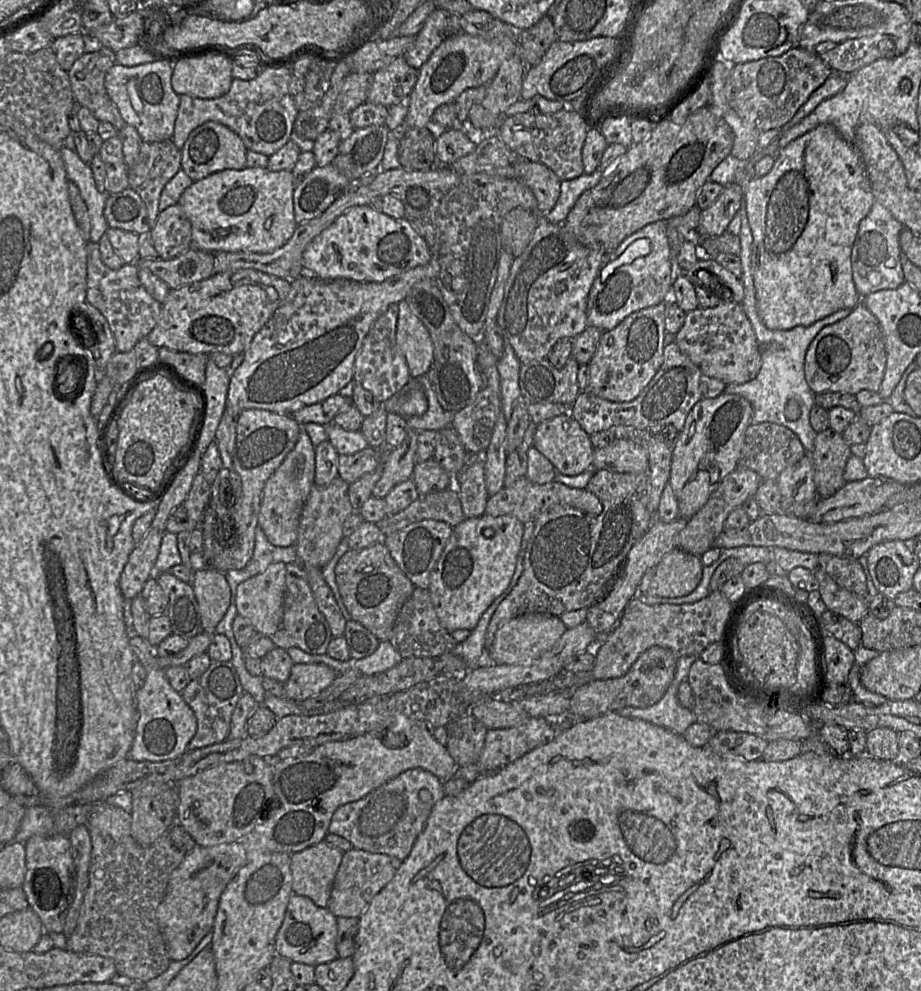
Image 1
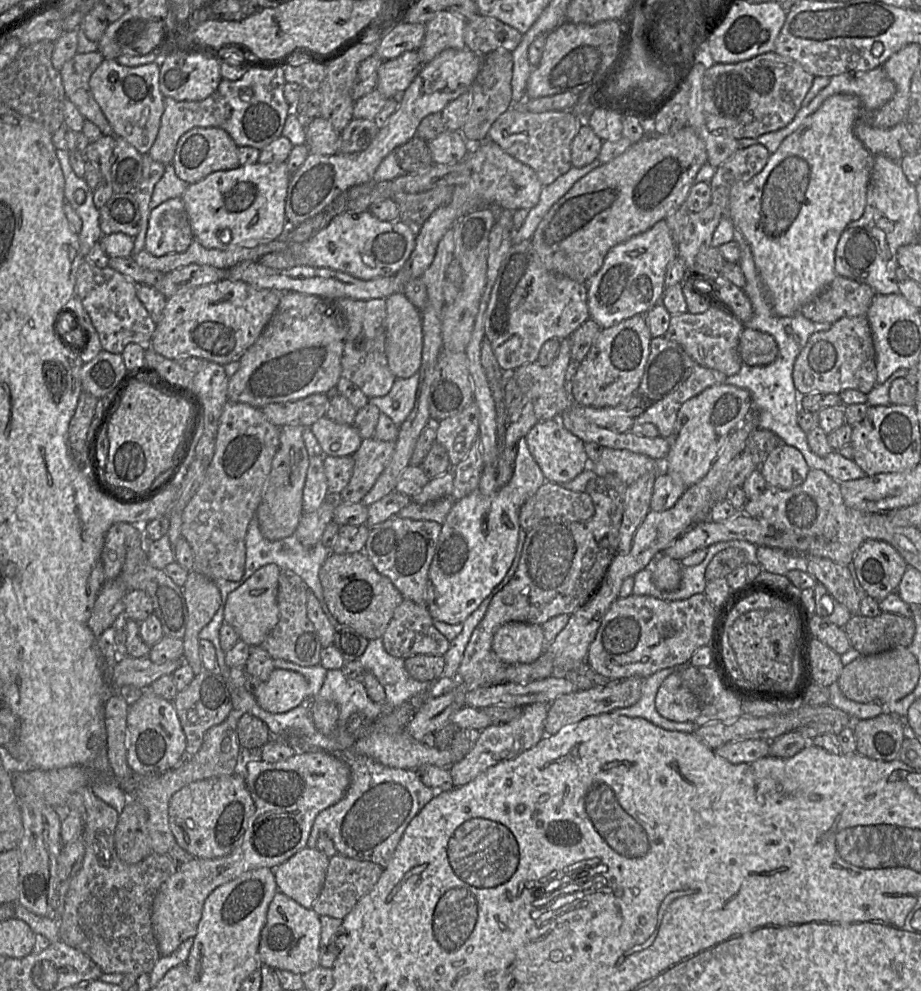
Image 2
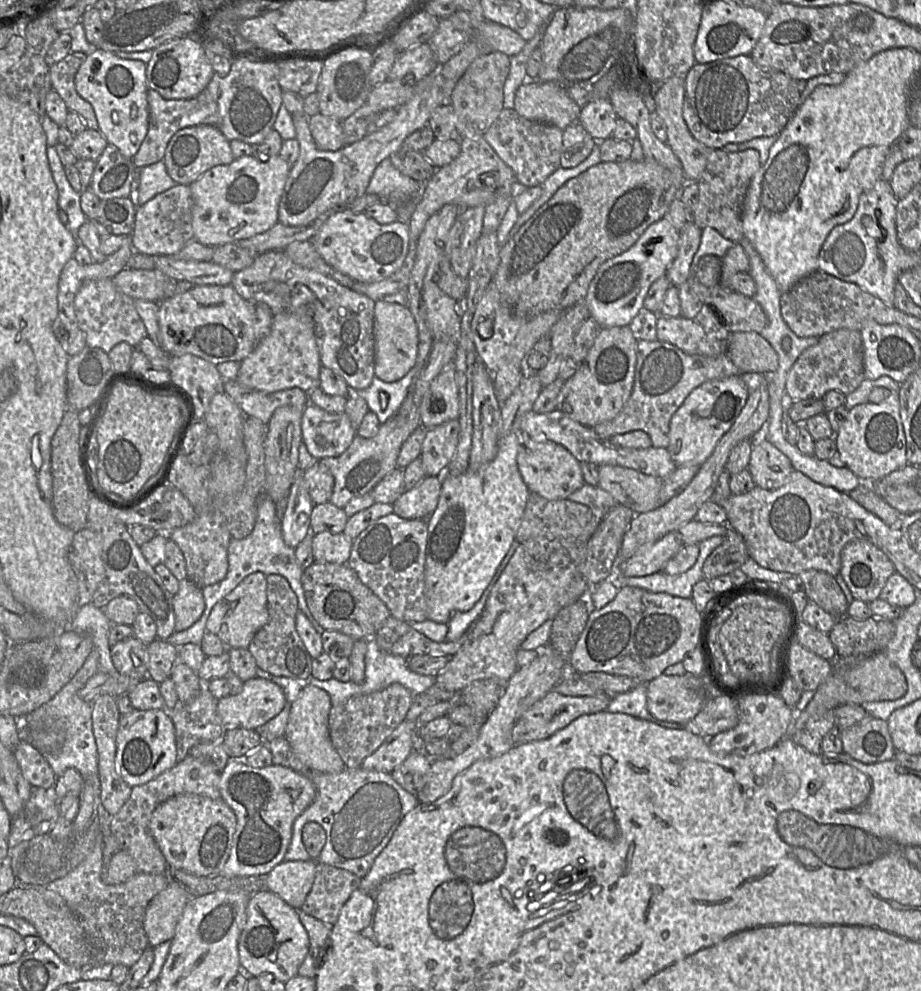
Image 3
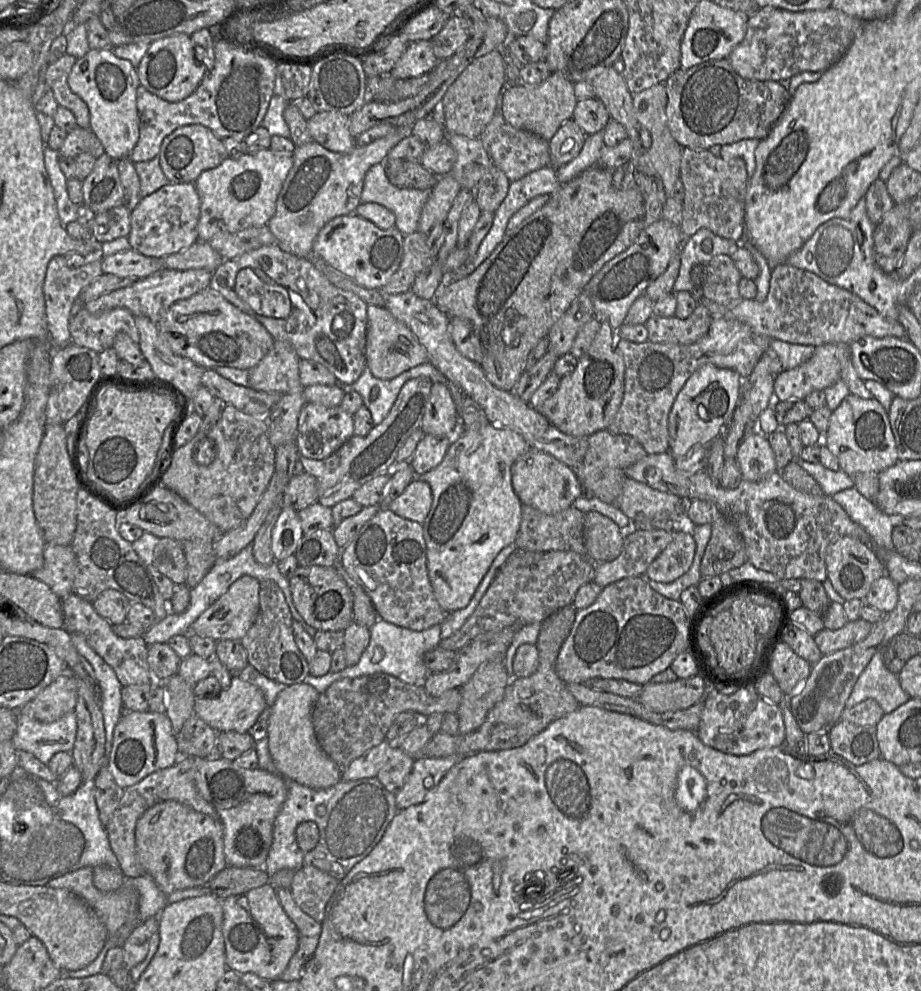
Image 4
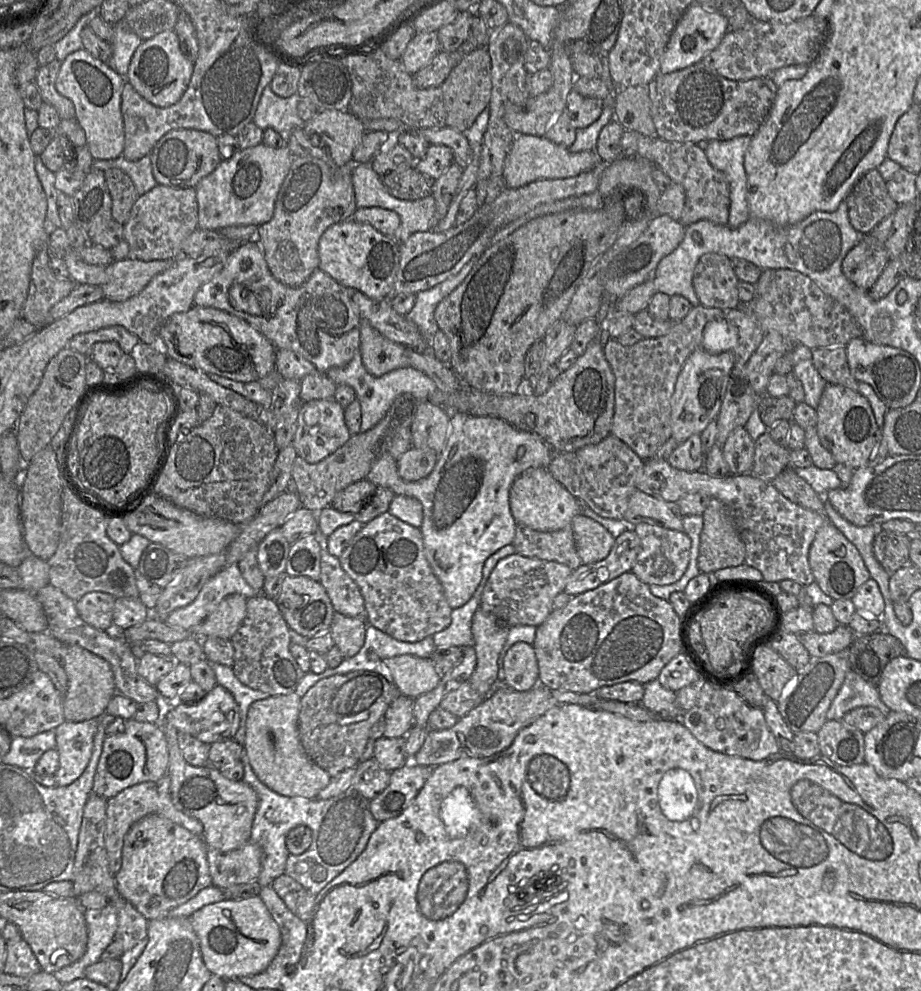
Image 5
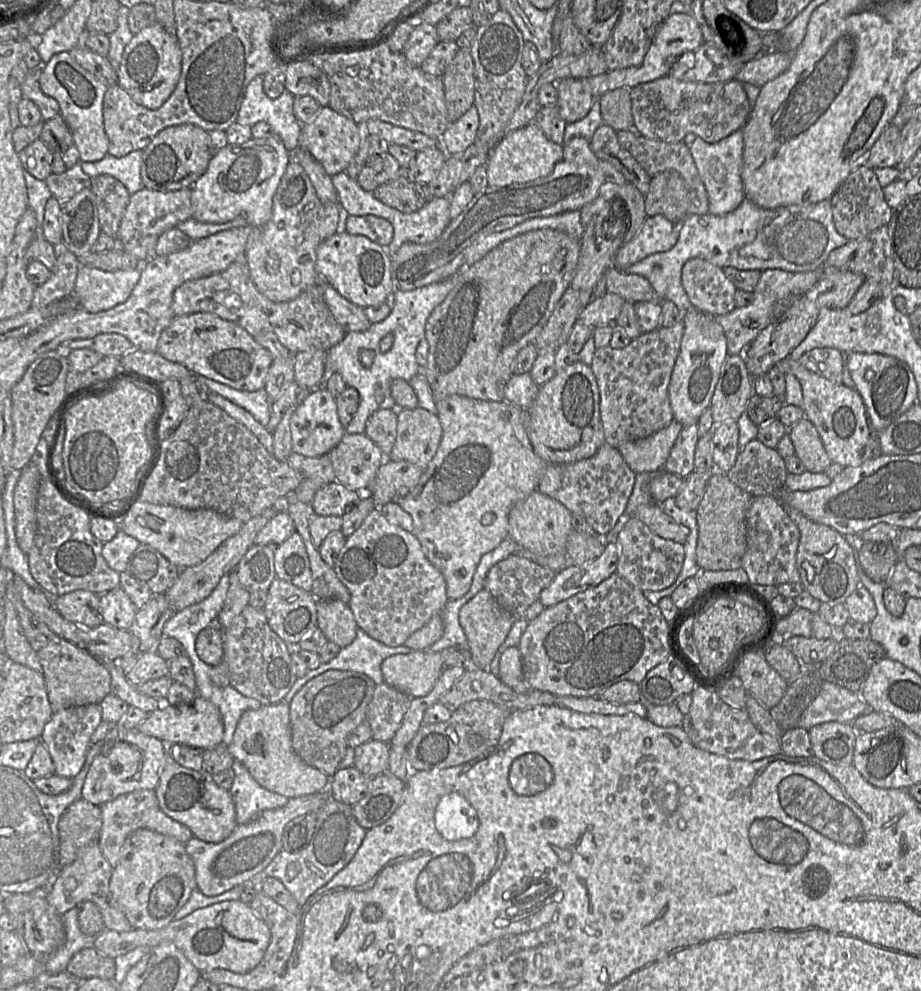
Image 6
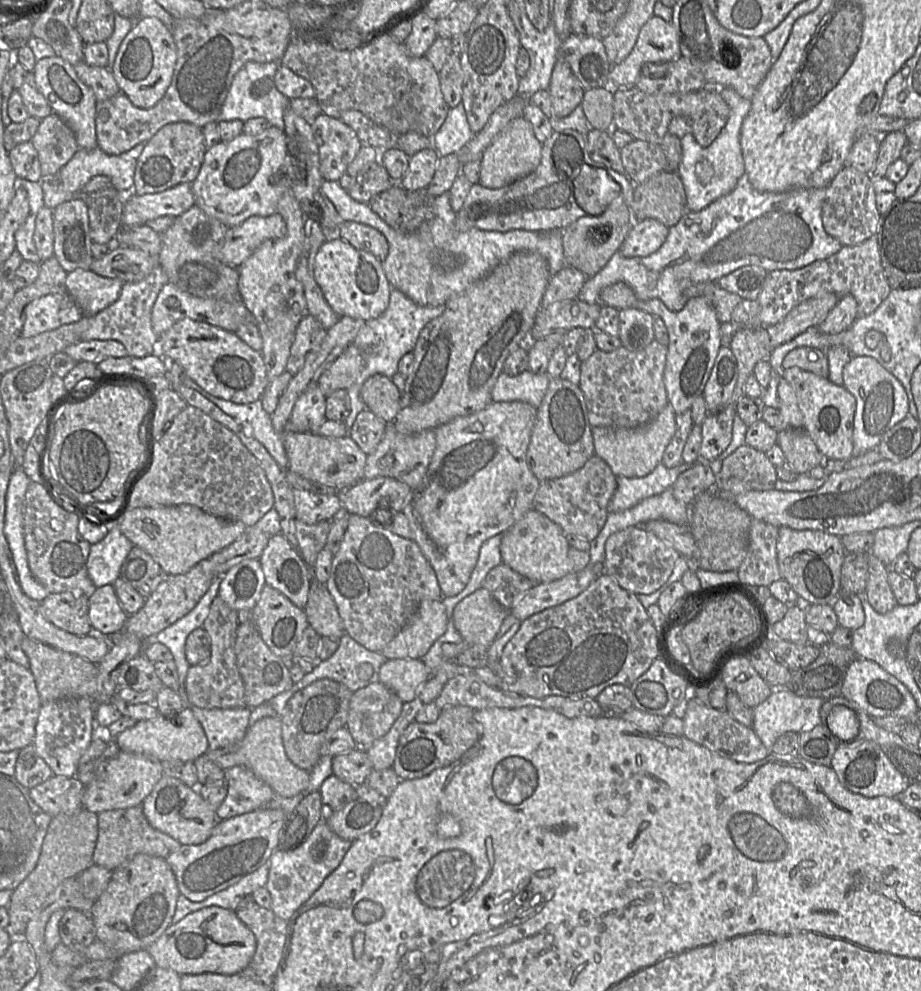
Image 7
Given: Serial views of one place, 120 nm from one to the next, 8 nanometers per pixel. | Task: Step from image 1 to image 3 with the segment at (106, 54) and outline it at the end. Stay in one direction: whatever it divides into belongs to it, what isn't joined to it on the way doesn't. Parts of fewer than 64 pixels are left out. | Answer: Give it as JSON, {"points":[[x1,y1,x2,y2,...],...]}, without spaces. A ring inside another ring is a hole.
{"points":[[70,52,65,58,56,64,50,66,50,78,52,89,55,90,61,98,64,100,67,108,70,111,77,112,83,118,84,122,87,125,87,128,98,130,98,122,94,112,92,105,81,97,76,88,75,88,75,75,81,66,81,64,85,61,88,54,84,52]]}

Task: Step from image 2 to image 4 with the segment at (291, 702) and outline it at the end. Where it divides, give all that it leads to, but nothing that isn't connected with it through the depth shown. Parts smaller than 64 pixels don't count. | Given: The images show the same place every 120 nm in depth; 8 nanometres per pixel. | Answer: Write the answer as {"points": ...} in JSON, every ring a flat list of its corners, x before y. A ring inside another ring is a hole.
{"points":[[234,675,230,686,227,689,223,689,218,695,197,698,194,705,194,714,199,716,218,733,226,731,244,733,255,724,266,706,263,692,257,686,243,681,237,675]]}

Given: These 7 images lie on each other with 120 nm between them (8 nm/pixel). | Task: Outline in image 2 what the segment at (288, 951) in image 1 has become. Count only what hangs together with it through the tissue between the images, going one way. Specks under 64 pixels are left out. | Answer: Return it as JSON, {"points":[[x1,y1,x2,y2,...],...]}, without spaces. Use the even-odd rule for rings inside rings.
{"points":[[277,891,269,904,266,922,260,935,258,952,262,965,300,975,307,973,319,966,320,937,320,916]]}

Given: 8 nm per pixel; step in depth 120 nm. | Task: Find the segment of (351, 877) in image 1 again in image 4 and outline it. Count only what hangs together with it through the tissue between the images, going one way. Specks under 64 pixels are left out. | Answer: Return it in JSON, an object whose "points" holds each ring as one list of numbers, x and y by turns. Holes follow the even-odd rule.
{"points":[[306,866,295,871,290,892,297,906,315,921,322,923,326,906,339,880,322,870]]}

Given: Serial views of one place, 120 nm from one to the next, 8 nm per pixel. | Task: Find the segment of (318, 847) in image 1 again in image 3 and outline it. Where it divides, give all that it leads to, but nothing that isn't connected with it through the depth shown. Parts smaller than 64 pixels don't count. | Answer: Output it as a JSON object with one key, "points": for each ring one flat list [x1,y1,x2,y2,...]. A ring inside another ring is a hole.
{"points":[[313,859,284,861,265,877,265,887,294,909,301,909,312,888,316,865]]}

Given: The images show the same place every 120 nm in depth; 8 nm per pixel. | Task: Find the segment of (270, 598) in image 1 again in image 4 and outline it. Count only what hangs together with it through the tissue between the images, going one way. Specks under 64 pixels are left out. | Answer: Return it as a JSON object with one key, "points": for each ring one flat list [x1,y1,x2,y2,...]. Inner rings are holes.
{"points":[[249,575,240,577,191,624,185,635,210,637,216,641,240,641,255,622,259,612,259,590,260,582,256,578]]}

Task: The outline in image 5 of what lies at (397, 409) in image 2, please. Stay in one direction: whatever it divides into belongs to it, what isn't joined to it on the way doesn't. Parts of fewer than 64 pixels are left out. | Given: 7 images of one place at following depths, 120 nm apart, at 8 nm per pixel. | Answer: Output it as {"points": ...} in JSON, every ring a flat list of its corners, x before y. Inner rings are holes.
{"points":[[357,352,352,360,343,367,332,367,325,374,337,385,351,386,361,405,360,433,364,433,377,425,386,415,394,400,401,394,410,393,420,401,427,400,434,391,438,391,434,381,424,372,404,367,392,370,382,376,375,377,368,373,363,365,361,355]]}

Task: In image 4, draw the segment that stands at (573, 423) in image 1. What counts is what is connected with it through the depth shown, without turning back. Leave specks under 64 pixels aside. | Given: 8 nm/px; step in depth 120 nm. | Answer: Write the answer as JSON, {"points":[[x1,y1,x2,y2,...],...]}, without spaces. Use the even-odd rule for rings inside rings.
{"points":[[532,448,513,463,511,482,523,505,531,506,545,514,554,514,569,508,574,500,583,494,583,487,572,468,553,456]]}

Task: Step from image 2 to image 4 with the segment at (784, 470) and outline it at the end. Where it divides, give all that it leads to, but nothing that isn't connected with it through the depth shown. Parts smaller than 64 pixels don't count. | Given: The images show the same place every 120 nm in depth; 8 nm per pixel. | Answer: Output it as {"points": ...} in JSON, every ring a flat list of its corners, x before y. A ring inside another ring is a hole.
{"points":[[753,432,739,446,735,461,743,480,758,482,776,472,775,455,766,437]]}

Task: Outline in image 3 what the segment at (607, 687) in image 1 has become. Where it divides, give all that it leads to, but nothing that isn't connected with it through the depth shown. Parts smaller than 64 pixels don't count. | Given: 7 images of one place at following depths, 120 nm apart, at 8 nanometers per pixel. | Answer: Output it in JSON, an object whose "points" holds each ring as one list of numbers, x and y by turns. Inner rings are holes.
{"points":[[554,689,550,690,541,700,537,701,525,711,516,721,512,729,514,746,546,739,580,716,605,711,612,697,613,696,609,696,603,692,598,692,596,696,591,697,565,696]]}

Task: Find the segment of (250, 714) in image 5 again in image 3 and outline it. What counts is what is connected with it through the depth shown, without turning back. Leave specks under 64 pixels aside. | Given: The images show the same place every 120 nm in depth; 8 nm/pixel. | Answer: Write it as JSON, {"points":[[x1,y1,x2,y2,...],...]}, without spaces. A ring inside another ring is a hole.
{"points":[[306,684,291,705,284,738,304,765,321,773,336,774,341,772,345,765,329,735,328,720,331,707,331,699,326,691,312,684]]}

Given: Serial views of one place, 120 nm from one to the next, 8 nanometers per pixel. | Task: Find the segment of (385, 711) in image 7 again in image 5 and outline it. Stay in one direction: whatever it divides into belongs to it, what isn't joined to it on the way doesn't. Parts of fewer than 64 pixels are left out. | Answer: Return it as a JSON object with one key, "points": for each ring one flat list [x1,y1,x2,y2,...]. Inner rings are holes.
{"points":[[404,695,397,697,390,704,383,720,385,722,383,737,405,737,414,726,413,699]]}

